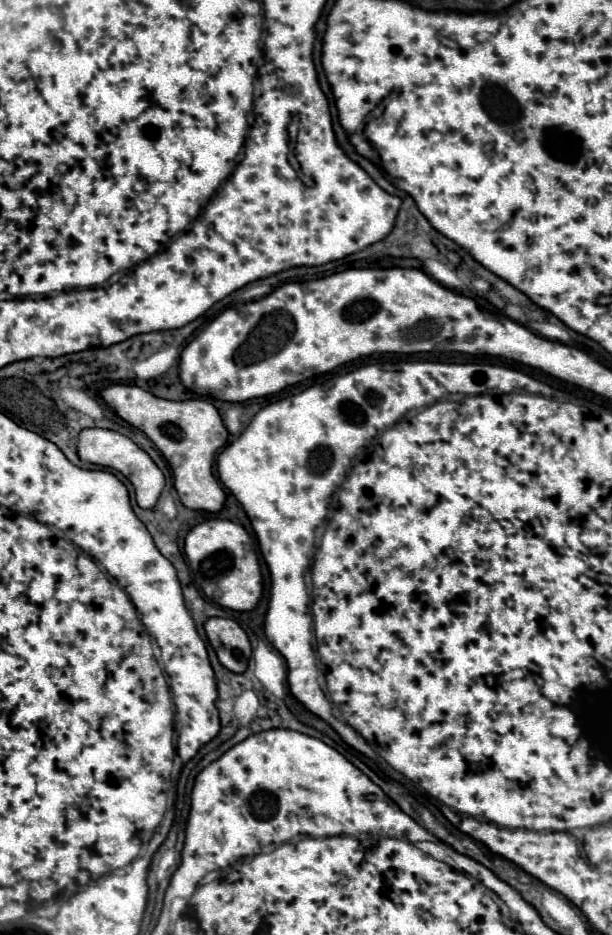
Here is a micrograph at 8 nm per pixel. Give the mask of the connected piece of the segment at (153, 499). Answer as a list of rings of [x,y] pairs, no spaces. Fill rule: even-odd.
[[[101,428],[81,430],[79,438],[77,438],[77,454],[83,462],[113,468],[113,470],[121,472],[133,484],[137,504],[141,508],[153,508],[157,504],[159,494],[165,486],[163,472],[155,466],[155,462],[149,458],[149,454],[145,454],[139,446],[135,446],[127,436],[123,436],[119,432],[113,432],[113,430],[101,430]]]

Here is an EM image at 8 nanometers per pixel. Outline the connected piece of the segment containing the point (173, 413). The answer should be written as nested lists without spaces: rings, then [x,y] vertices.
[[[113,384],[101,392],[101,398],[131,426],[143,430],[147,438],[163,452],[173,468],[173,484],[181,502],[191,510],[219,512],[225,504],[225,492],[213,476],[213,458],[225,446],[229,434],[217,408],[205,400],[171,402],[153,396],[151,392],[129,386]]]

